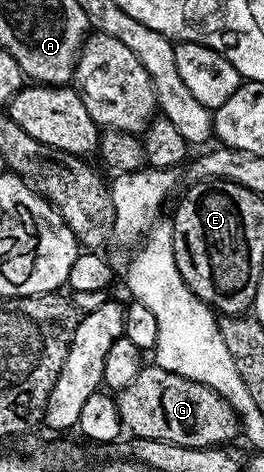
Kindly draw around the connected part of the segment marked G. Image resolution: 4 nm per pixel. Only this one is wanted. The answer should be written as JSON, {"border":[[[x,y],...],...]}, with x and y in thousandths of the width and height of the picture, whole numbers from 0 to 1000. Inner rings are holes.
{"border":[[[587,769],[549,771],[530,792],[477,822],[436,835],[439,862],[455,881],[455,898],[485,909],[515,930],[598,930],[614,939],[674,939],[674,947],[708,951],[777,951],[814,943],[856,943],[890,936],[894,915],[913,915],[917,903],[894,873],[871,862],[826,828],[780,820],[746,807],[705,803],[689,794],[659,794],[659,786],[629,786]]]}

